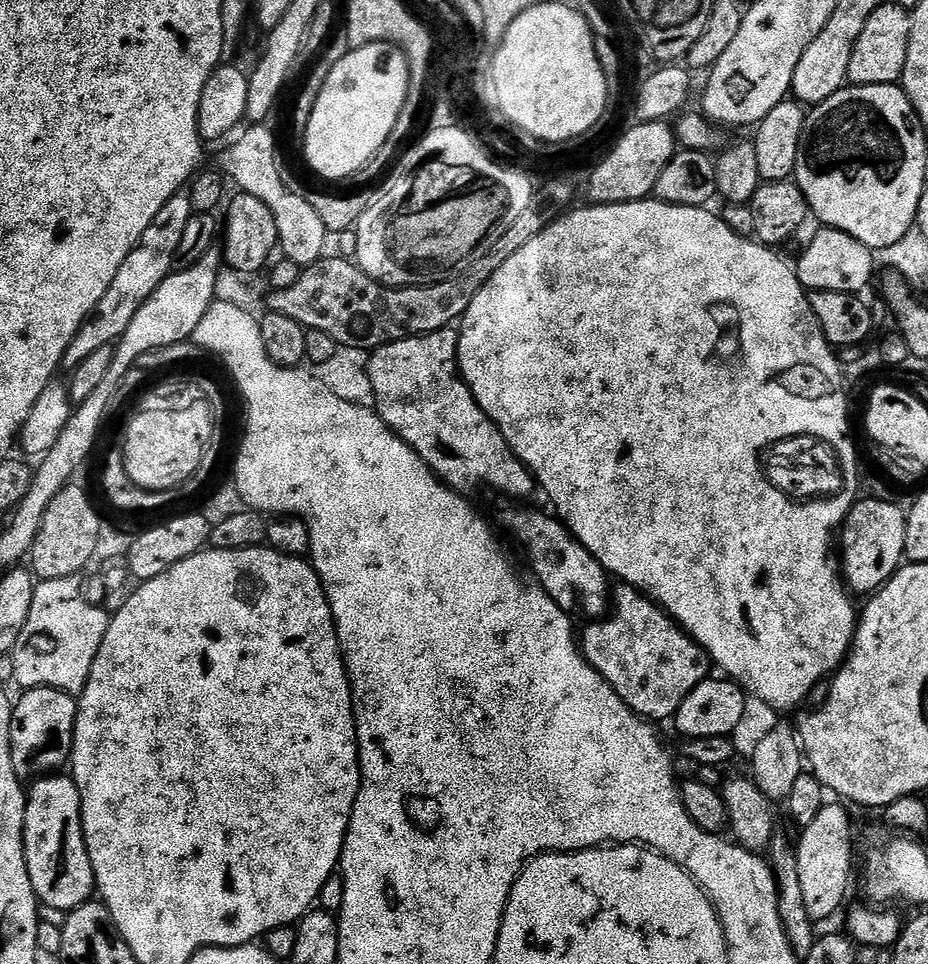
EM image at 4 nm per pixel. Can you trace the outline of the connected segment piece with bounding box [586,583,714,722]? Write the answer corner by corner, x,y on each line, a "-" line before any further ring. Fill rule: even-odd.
621,583
620,589
615,589
614,604
616,609
612,616
605,615
591,621
588,628
588,644
586,640
586,655
604,677
609,680
616,692
632,707
637,716
643,716
649,722
656,720
671,721
675,717
684,699
704,680
709,679
714,664
709,652
696,641
641,589
631,584

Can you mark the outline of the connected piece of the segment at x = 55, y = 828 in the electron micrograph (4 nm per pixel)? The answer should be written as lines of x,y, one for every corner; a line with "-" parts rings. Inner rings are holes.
48,774
28,792
24,823
24,853
37,901
45,909
67,914
89,903
97,891
96,875
84,837
82,802
75,780
68,774

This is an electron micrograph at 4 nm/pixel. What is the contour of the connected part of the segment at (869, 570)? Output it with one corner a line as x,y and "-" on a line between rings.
860,498
849,512
842,528
842,575
853,593
879,592
905,563
908,518
905,509
900,507
899,503

